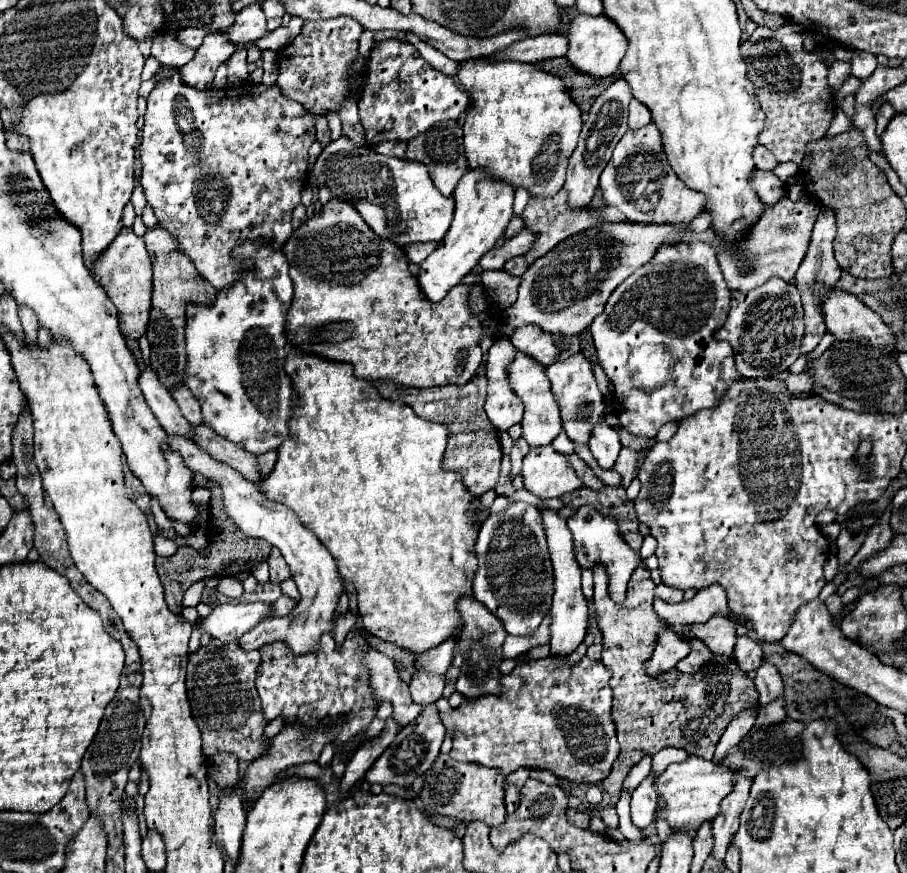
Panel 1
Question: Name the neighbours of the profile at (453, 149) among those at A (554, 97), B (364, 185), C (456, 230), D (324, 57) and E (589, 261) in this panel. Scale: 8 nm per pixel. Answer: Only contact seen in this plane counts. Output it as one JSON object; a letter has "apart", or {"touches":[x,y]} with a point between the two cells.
{"A":{"touches":[463,149]},"B":{"touches":[428,175]},"C":{"touches":[458,182]},"D":"apart","E":"apart"}

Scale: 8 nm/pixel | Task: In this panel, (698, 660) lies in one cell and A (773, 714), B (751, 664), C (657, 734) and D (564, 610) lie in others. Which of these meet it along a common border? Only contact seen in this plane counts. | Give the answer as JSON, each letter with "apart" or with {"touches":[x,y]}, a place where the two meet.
{"A":"apart","B":"apart","C":{"touches":[686,672]},"D":"apart"}

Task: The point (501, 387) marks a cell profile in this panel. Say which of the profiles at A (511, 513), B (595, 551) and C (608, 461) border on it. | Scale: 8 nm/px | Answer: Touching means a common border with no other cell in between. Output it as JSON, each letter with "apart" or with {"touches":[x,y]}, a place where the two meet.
{"A":"apart","B":"apart","C":"apart"}

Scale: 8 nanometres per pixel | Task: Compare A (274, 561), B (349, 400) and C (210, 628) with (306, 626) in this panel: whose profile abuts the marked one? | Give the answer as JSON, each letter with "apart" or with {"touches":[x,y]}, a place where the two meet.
{"A":{"touches":[283,558]},"B":{"touches":[306,527]},"C":{"touches":[251,627]}}

